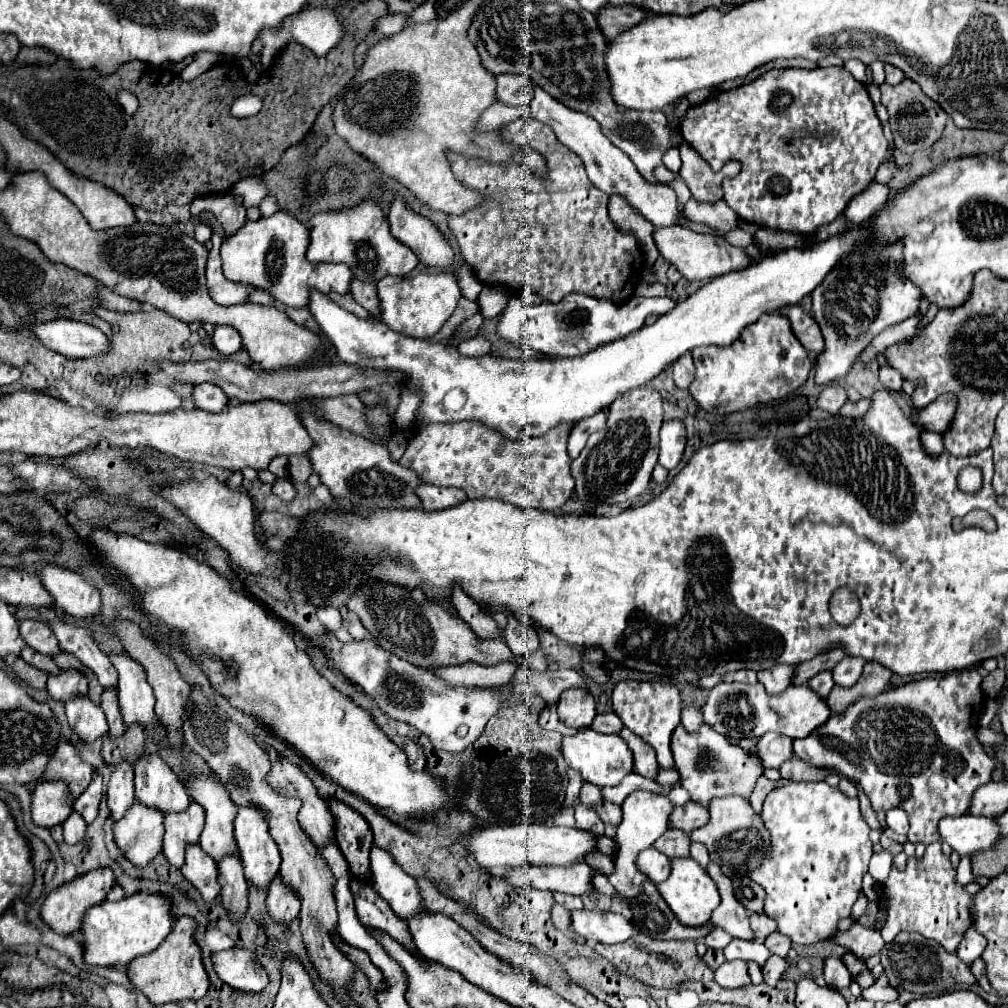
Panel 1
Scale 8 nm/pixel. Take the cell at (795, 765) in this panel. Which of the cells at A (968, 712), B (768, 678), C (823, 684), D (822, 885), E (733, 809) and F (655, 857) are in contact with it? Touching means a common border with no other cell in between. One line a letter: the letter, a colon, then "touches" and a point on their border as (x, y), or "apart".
A: touches (813, 764)
B: apart
C: apart
D: touches (806, 781)
E: apart
F: apart

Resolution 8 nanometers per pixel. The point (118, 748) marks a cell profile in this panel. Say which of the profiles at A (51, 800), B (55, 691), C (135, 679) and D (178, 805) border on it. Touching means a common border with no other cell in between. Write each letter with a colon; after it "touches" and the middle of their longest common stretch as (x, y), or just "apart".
A: apart
B: apart
C: touches (135, 723)
D: touches (137, 754)

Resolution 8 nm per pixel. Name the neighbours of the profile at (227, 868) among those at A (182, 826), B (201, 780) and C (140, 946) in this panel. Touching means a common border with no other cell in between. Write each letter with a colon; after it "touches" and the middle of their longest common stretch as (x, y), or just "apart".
A: apart
B: touches (225, 854)
C: apart

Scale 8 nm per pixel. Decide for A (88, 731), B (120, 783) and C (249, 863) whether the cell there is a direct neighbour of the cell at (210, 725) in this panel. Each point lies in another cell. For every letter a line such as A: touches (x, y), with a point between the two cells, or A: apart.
A: apart
B: apart
C: touches (268, 831)

